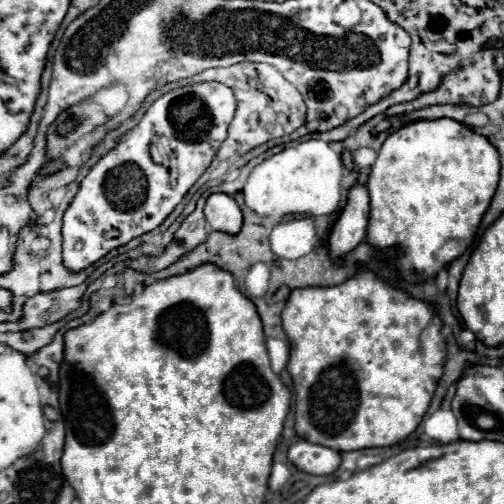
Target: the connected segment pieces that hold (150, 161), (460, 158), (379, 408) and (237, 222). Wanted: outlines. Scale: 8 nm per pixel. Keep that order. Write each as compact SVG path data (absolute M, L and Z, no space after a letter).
M198 82L178 86L156 98L144 112L138 126L122 134L116 146L106 152L80 182L78 194L64 212L64 266L70 272L82 272L94 262L98 262L102 256L106 256L110 250L120 248L132 238L158 228L214 160L220 144L226 138L226 130L234 118L234 112L236 98L232 90L222 82Z
M440 118L418 120L402 126L386 138L368 176L366 188L370 194L370 224L366 230L366 242L384 254L394 254L396 246L400 246L398 254L390 262L404 280L416 284L436 278L440 270L448 268L450 262L460 258L472 244L480 220L496 192L498 174L500 160L496 148L464 124Z
M360 270L356 274L356 278L340 284L340 286L330 286L330 288L298 288L290 294L284 310L282 310L282 328L288 336L290 342L290 360L288 360L288 374L294 382L294 390L296 390L296 424L294 430L302 440L308 440L312 444L320 444L320 446L328 446L336 452L350 452L350 450L364 450L364 448L374 448L374 446L392 446L400 440L404 440L406 436L410 436L420 420L424 418L430 400L434 396L436 384L442 376L442 366L444 366L444 338L440 334L442 322L436 314L434 308L430 308L426 302L410 298L406 292L402 290L394 290L388 284L384 284L382 280L378 280L372 272L368 270Z
M212 194L204 206L206 220L212 230L226 232L230 236L238 234L242 228L242 212L236 200L228 194Z

